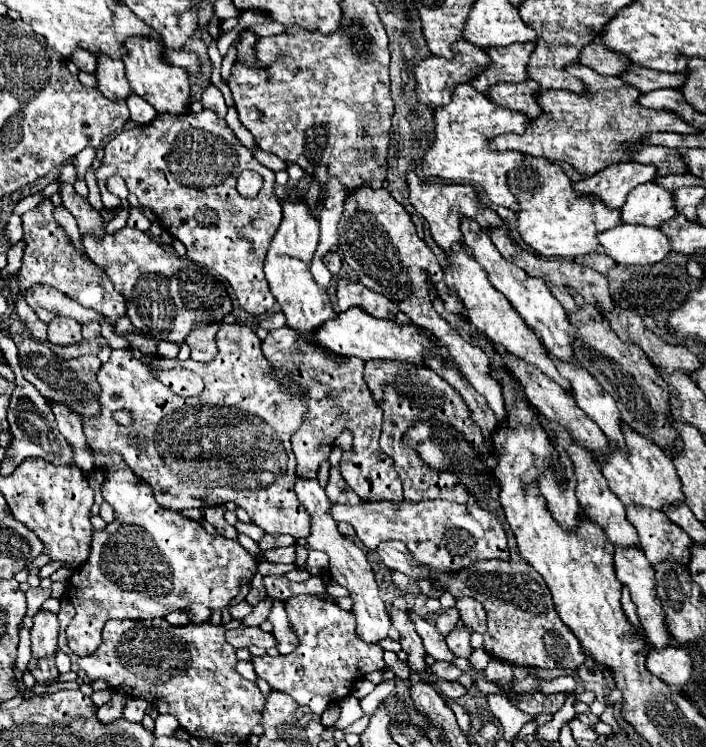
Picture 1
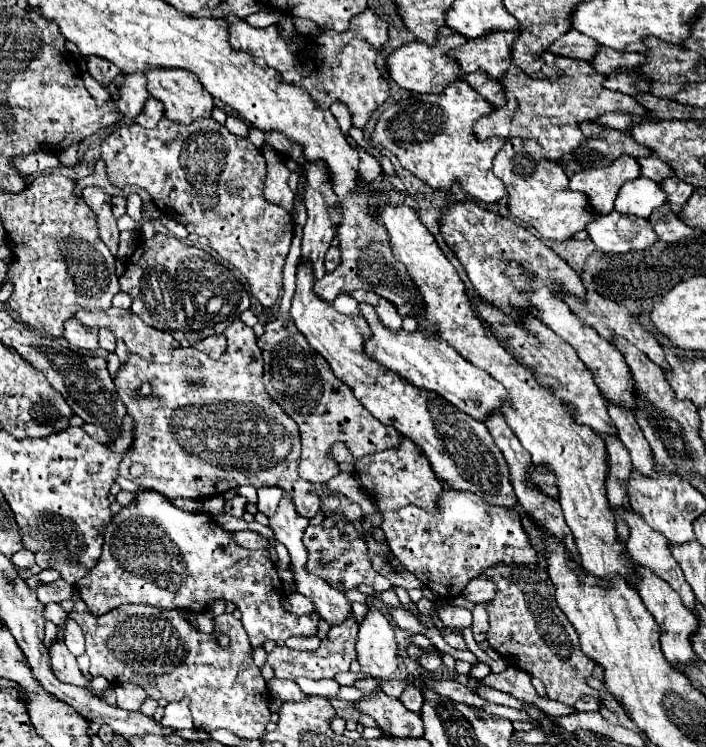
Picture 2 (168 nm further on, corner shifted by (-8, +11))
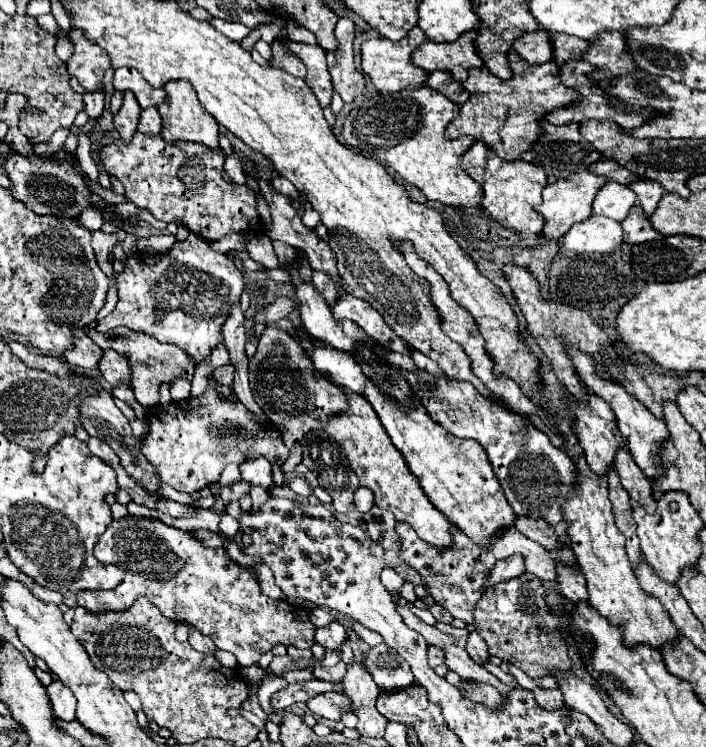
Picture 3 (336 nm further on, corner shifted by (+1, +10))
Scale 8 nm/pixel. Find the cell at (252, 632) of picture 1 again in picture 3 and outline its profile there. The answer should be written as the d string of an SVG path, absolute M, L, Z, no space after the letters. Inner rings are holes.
M123 519L123 521L113 521L107 529L105 529L105 533L99 537L99 541L97 541L97 545L95 545L95 557L99 557L99 561L103 561L103 563L111 563L111 565L119 565L119 569L123 569L123 573L125 573L125 579L113 589L113 591L79 591L77 593L77 605L79 607L83 607L83 609L87 609L87 611L91 611L91 613L103 613L103 611L125 611L125 609L129 609L131 605L133 605L133 601L135 599L139 599L139 597L147 597L149 601L153 601L153 605L155 607L159 607L159 611L167 617L167 619L173 619L173 621L177 621L177 623L189 623L189 625L193 625L195 629L199 629L203 635L207 635L213 643L215 643L215 647L217 649L223 649L223 651L229 651L229 653L233 653L235 657L237 657L237 661L239 661L239 665L241 667L247 667L247 665L253 665L253 663L257 663L259 661L259 657L265 653L265 651L271 651L271 647L273 645L277 645L277 643L283 643L283 645L295 645L295 647L303 647L303 649L309 649L311 645L313 645L313 633L315 633L315 625L311 623L311 619L309 619L309 613L305 611L305 609L301 609L301 607L295 607L295 605L289 605L287 601L283 601L283 599L271 599L271 597L267 597L267 595L263 595L261 593L261 587L259 587L259 579L257 579L257 573L253 573L251 569L247 569L247 567L241 567L241 565L237 565L231 557L229 557L229 553L227 553L227 549L211 549L211 547L205 547L195 535L193 535L193 531L183 531L183 529L177 529L177 527L169 527L169 525L165 525L163 521L159 521L159 519L141 519L141 521L133 521L133 519Z

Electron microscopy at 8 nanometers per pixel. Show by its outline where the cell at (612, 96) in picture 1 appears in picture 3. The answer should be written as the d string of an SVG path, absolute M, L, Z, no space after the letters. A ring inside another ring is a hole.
M511 51L509 65L513 69L513 79L509 79L509 81L495 77L487 67L469 71L469 79L463 83L463 87L471 93L471 99L467 103L463 103L463 107L459 109L459 123L461 123L461 131L465 135L485 141L499 157L521 159L521 153L531 151L531 145L535 145L535 141L539 141L539 137L543 137L541 121L545 119L545 115L551 113L553 109L567 107L571 101L579 101L581 95L575 93L575 89L567 89L567 85L563 85L563 81L559 81L559 65L555 61L543 63L543 65L527 65L523 59L519 59L519 53Z

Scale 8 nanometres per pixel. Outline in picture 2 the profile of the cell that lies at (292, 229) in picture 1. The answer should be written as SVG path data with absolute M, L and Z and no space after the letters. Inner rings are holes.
M296 266L296 294L292 300L290 316L296 328L304 334L308 344L330 364L336 378L348 384L354 396L364 408L382 424L394 426L400 434L416 440L418 448L428 456L436 476L452 490L468 490L478 494L488 504L514 508L516 496L510 484L510 470L490 436L488 428L470 416L464 416L458 408L452 408L436 392L428 392L400 380L392 370L380 366L372 356L364 352L364 342L372 338L372 330L366 320L350 318L334 310L332 304L324 304L312 296L312 272Z

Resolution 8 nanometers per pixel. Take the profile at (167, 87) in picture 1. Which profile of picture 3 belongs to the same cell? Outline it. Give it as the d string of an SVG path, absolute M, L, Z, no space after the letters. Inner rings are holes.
M171 81L171 85L163 87L167 93L167 101L163 101L163 105L159 105L159 113L163 119L163 129L161 129L161 137L167 143L173 141L197 141L203 143L211 149L219 147L219 125L217 121L203 109L201 101L197 99L195 89L191 89L191 83L187 81Z

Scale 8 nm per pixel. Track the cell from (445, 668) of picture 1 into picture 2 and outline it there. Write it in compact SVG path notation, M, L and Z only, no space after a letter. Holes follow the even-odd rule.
M424 654L420 656L420 666L426 670L426 672L434 672L440 664L442 664L442 658L438 654Z

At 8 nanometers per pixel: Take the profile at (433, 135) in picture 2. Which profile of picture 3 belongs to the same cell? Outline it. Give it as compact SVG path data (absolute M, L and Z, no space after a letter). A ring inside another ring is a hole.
M425 85L399 93L367 91L357 99L355 107L343 123L345 145L395 169L403 181L421 189L429 201L453 207L477 207L483 201L483 189L461 167L461 157L467 147L451 143L445 137L445 129L459 115L461 105Z

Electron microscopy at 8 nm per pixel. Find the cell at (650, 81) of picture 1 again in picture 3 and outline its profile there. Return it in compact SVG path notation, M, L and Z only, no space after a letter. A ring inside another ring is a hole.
M551 33L553 45L555 45L555 61L561 65L563 61L577 61L583 57L583 53L587 53L589 49L589 41L579 39L579 37L571 37L571 35L561 35L561 33Z

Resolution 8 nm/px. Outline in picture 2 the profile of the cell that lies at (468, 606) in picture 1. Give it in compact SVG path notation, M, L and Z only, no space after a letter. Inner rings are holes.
M480 604L480 606L476 606L474 610L472 610L472 632L474 632L474 640L480 644L482 640L484 640L484 632L486 632L486 628L488 628L488 622L486 622L486 612L484 612L484 608L486 608L486 604Z

